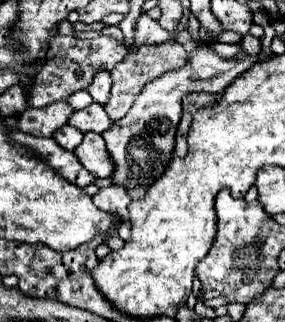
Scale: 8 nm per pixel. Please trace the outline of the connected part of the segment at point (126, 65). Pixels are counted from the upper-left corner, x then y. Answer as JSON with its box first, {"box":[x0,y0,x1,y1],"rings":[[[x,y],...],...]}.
{"box":[105,40,187,120],"rings":[[[167,40],[163,44],[155,44],[155,46],[139,46],[137,52],[131,52],[125,56],[125,60],[121,60],[121,64],[117,64],[111,70],[111,78],[113,78],[113,86],[111,86],[111,94],[109,100],[105,102],[105,112],[111,120],[119,120],[127,114],[127,110],[131,108],[131,102],[137,98],[137,94],[141,92],[141,88],[159,78],[161,74],[169,72],[169,70],[177,70],[183,68],[187,64],[187,52],[183,50],[183,46],[175,40]]]}

